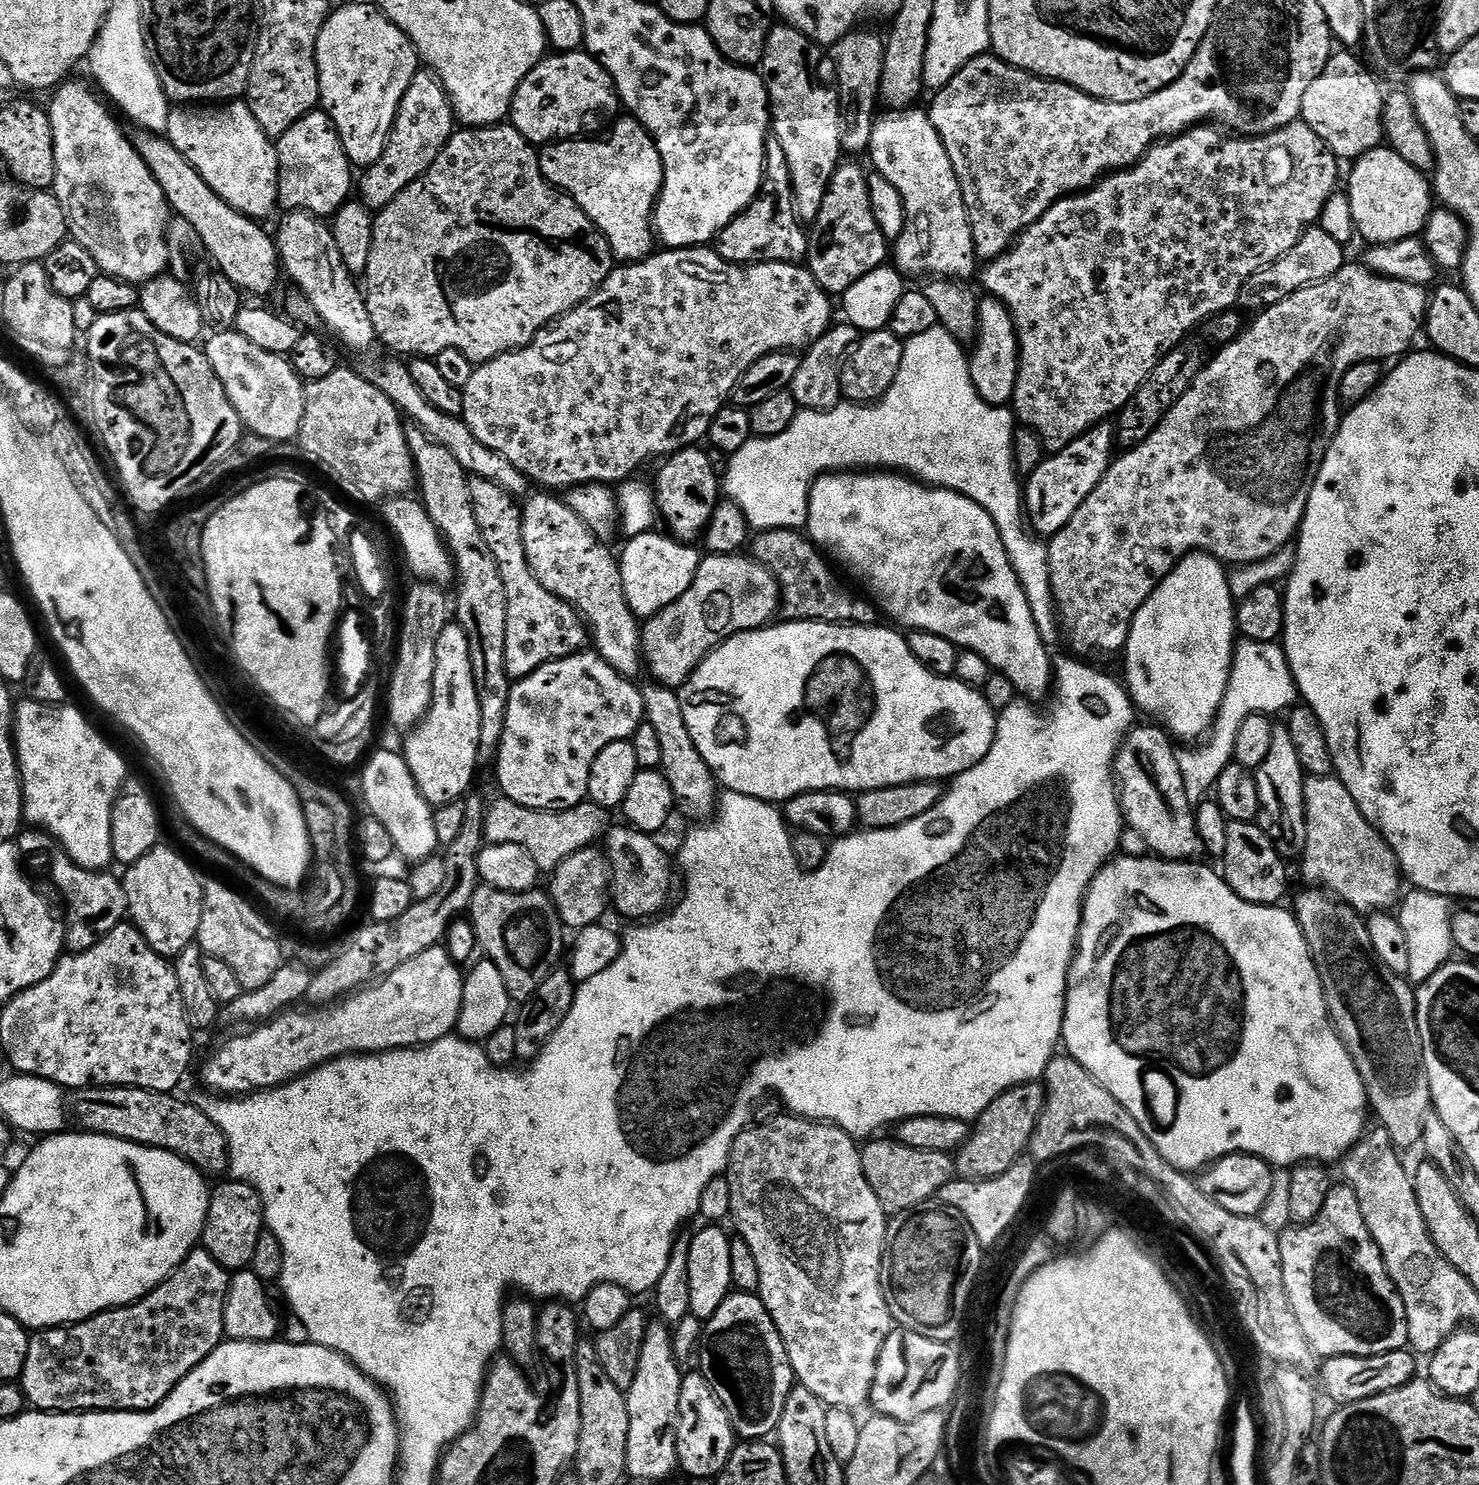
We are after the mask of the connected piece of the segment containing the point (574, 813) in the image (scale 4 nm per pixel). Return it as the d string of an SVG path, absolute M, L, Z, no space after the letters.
M507 798L499 799L494 801L493 804L491 801L490 807L487 809L484 818L485 841L489 844L513 844L514 846L522 846L536 859L541 870L555 870L567 856L572 856L575 852L591 849L591 844L596 839L597 843L605 835L606 829L610 824L610 821L608 821L609 813L591 802L585 802L573 808L562 810L561 812L539 812L533 808L518 806L518 802Z

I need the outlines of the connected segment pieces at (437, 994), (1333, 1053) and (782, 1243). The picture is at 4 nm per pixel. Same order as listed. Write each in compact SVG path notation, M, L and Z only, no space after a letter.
M437 946L410 958L394 974L390 974L379 984L361 988L360 991L345 996L343 1000L331 1006L316 1006L312 1012L289 1010L282 1016L269 1020L251 1030L244 1030L241 1036L232 1036L208 1061L200 1072L200 1080L207 1091L224 1098L246 1096L254 1092L263 1092L269 1088L279 1088L291 1080L305 1076L329 1060L338 1060L342 1056L353 1054L371 1054L373 1052L392 1052L395 1048L418 1048L422 1044L433 1044L444 1036L457 1031L460 1011L463 1006L463 988L465 973L460 965L452 960L447 947Z
M1117 855L1101 868L1098 875L1092 879L1092 885L1088 887L1088 895L1084 898L1084 913L1080 919L1080 939L1076 941L1076 954L1073 956L1072 966L1068 970L1068 991L1064 997L1064 1035L1062 1044L1067 1055L1071 1056L1073 1060L1077 1060L1101 1086L1106 1090L1110 1090L1110 1094L1114 1094L1114 1098L1118 1098L1118 1102L1131 1114L1134 1122L1138 1122L1138 1126L1146 1134L1148 1141L1156 1147L1161 1158L1167 1164L1174 1165L1176 1169L1185 1174L1199 1173L1201 1170L1215 1164L1216 1161L1221 1160L1223 1156L1237 1154L1256 1156L1276 1168L1286 1169L1291 1169L1293 1166L1299 1166L1305 1162L1329 1162L1328 1160L1336 1159L1336 1161L1339 1161L1348 1149L1365 1135L1364 1119L1370 1116L1370 1105L1364 1083L1358 1074L1358 1066L1354 1066L1354 1058L1350 1055L1344 1043L1341 1042L1340 1035L1336 1033L1336 1025L1333 1024L1332 1017L1328 1015L1328 1003L1324 997L1324 987L1320 981L1318 970L1312 961L1310 950L1306 946L1306 938L1302 934L1295 915L1289 909L1287 912L1284 906L1251 904L1242 898L1238 898L1238 894L1234 894L1234 890L1230 890L1230 886L1217 869L1215 872L1214 869L1207 868L1204 864L1196 864L1200 862L1161 860L1159 858L1149 858L1147 855L1144 856Z
M783 1114L768 1120L765 1124L753 1123L744 1129L734 1142L730 1150L726 1175L730 1182L730 1210L731 1223L736 1223L739 1239L750 1246L754 1258L758 1261L760 1275L760 1301L766 1306L770 1318L774 1318L774 1326L786 1346L786 1354L790 1358L793 1377L799 1387L818 1394L818 1398L828 1408L846 1408L860 1410L872 1399L874 1374L878 1366L878 1358L882 1354L882 1346L886 1338L894 1331L894 1321L890 1314L890 1306L886 1302L884 1293L884 1279L880 1277L880 1266L884 1263L884 1247L888 1237L889 1213L884 1211L882 1202L878 1202L878 1194L866 1182L866 1174L862 1170L862 1148L848 1132L842 1131L837 1124L821 1122L819 1120L805 1120L795 1114Z

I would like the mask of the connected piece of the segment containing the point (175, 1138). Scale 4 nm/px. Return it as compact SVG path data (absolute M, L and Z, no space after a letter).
M86 1088L71 1097L70 1112L81 1129L85 1132L99 1132L105 1136L113 1136L119 1140L132 1140L136 1144L144 1144L147 1148L161 1148L188 1164L194 1165L205 1177L220 1176L229 1171L228 1143L226 1134L210 1117L196 1107L195 1103L179 1100L179 1095L167 1092L147 1092L141 1088Z

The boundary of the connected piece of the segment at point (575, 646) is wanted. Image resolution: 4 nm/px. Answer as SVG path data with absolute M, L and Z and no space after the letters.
M477 476L470 479L470 502L474 502L474 514L486 546L490 546L490 554L494 554L498 562L502 586L506 586L506 670L509 677L513 681L523 680L551 660L575 656L589 643L590 633L576 609L550 594L530 570L522 536L521 505L509 492L494 486L494 482Z

